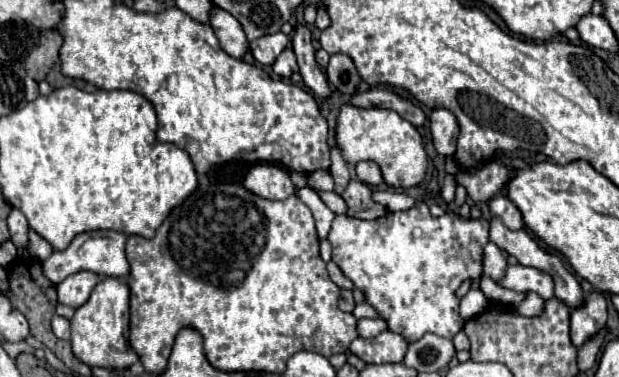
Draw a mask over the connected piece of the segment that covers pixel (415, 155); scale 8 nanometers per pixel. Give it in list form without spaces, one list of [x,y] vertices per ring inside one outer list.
[[[343,105],[337,117],[335,141],[343,149],[347,163],[359,163],[367,159],[375,161],[381,167],[385,183],[395,189],[409,189],[425,179],[427,153],[423,149],[423,139],[407,119],[391,109],[359,109],[353,105]]]

